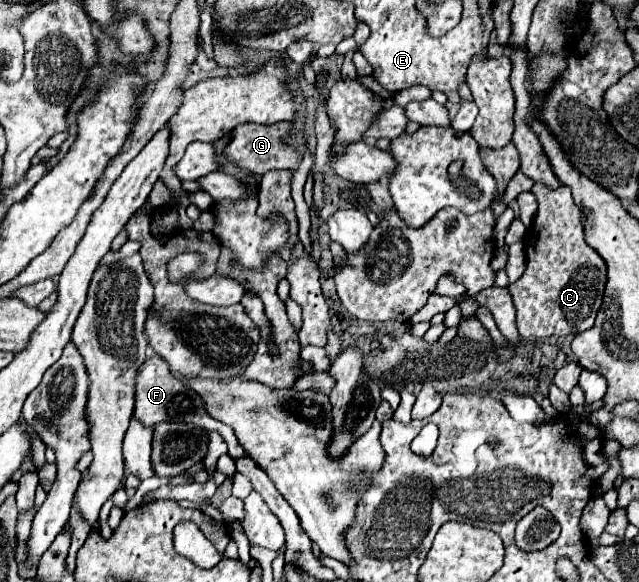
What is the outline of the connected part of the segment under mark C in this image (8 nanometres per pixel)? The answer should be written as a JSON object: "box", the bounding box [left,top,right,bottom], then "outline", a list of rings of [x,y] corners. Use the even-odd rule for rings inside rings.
{"box":[509,182,607,341],"outline":[[[537,182],[533,185],[533,195],[539,201],[539,209],[529,229],[529,239],[533,243],[525,245],[527,269],[517,281],[509,283],[509,293],[517,309],[519,335],[535,341],[551,335],[561,337],[587,331],[593,327],[603,303],[607,265],[585,241],[583,211],[575,205],[571,189],[565,185],[551,189]]]}

